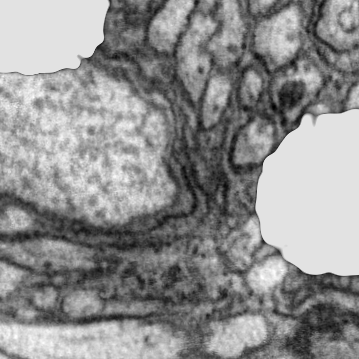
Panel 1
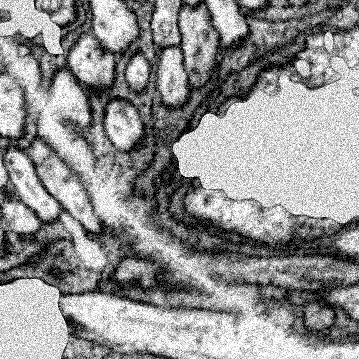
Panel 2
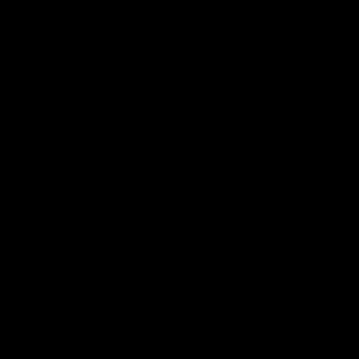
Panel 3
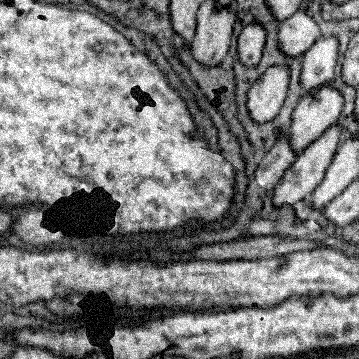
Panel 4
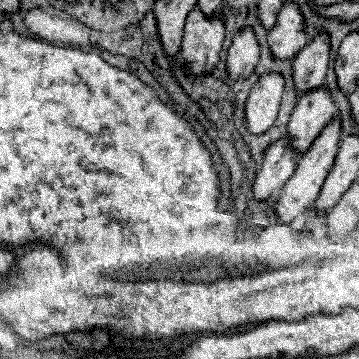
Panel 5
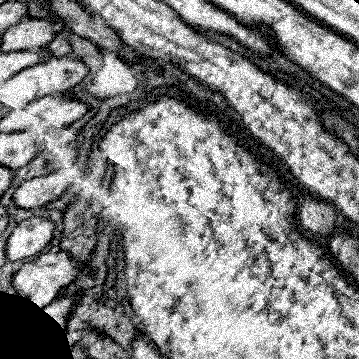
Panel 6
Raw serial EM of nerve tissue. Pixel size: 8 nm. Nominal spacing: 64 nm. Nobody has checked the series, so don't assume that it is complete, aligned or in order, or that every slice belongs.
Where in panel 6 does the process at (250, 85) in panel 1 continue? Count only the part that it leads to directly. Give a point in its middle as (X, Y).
(29, 237)

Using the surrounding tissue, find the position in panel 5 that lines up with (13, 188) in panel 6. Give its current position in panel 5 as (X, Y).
(293, 71)

